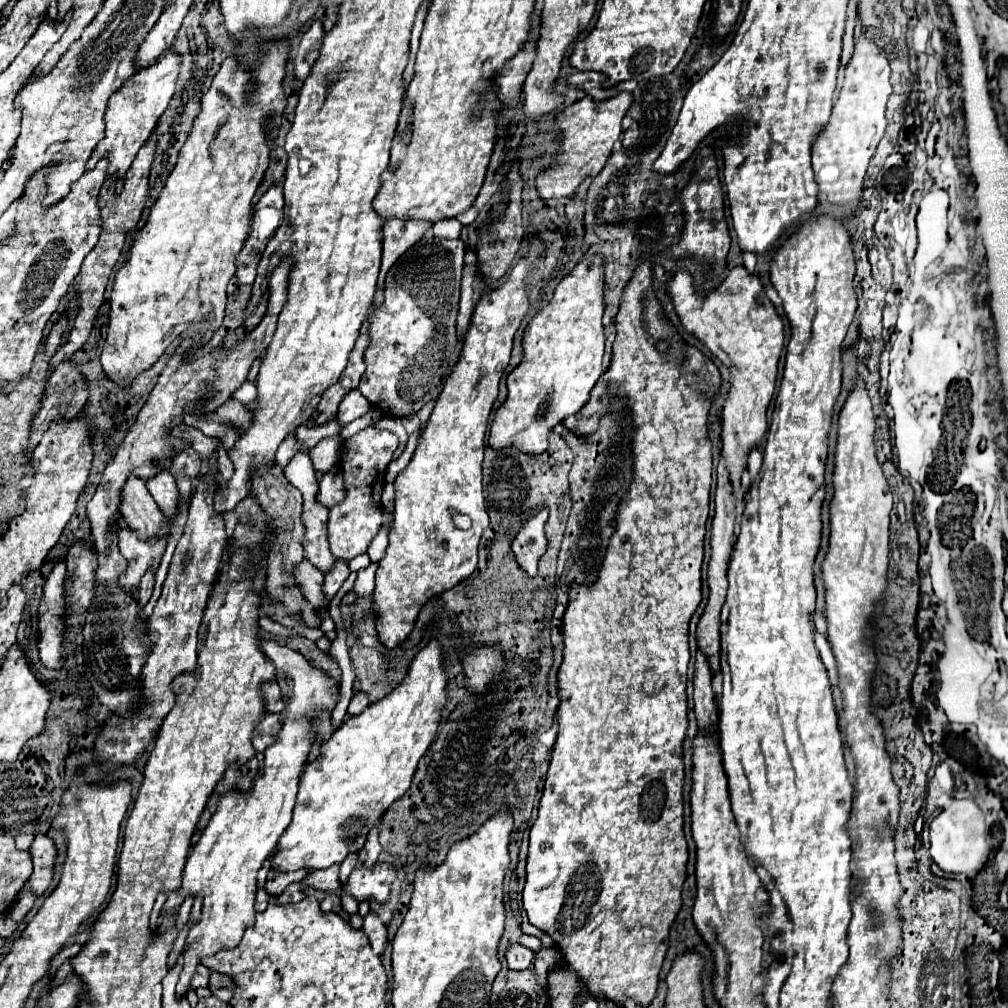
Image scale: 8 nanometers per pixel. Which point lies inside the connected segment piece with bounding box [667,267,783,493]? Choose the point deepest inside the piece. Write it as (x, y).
(737, 322)

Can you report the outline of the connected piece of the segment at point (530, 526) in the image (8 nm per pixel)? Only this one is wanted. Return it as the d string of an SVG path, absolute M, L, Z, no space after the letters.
M547 509L531 517L519 531L519 535L513 541L513 553L517 555L519 565L529 573L529 577L535 577L537 573L537 561L545 553L547 539L545 539L545 521L547 521Z

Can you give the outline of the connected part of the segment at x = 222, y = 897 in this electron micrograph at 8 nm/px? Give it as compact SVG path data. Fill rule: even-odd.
M261 641L261 647L265 649L267 657L275 663L277 681L283 689L283 727L279 731L279 741L265 749L263 773L255 777L251 791L231 789L225 795L221 795L217 811L209 819L199 843L193 847L193 853L185 863L181 887L171 891L163 905L157 929L161 927L165 911L179 907L187 895L203 895L201 919L191 925L187 945L183 949L183 971L177 983L179 999L191 989L191 979L201 959L215 955L221 947L237 945L243 937L245 927L253 925L257 871L261 869L263 861L275 849L279 837L291 823L299 777L303 773L309 749L315 741L315 711L333 711L341 697L339 681L329 677L327 671L323 671L321 667L311 665L301 651L295 651L287 645L279 645L275 641ZM287 679L291 679L291 685L287 683Z

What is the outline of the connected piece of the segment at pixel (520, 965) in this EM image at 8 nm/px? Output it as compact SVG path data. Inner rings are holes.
M511 945L505 957L507 957L509 969L527 969L535 961L535 953L523 945Z

